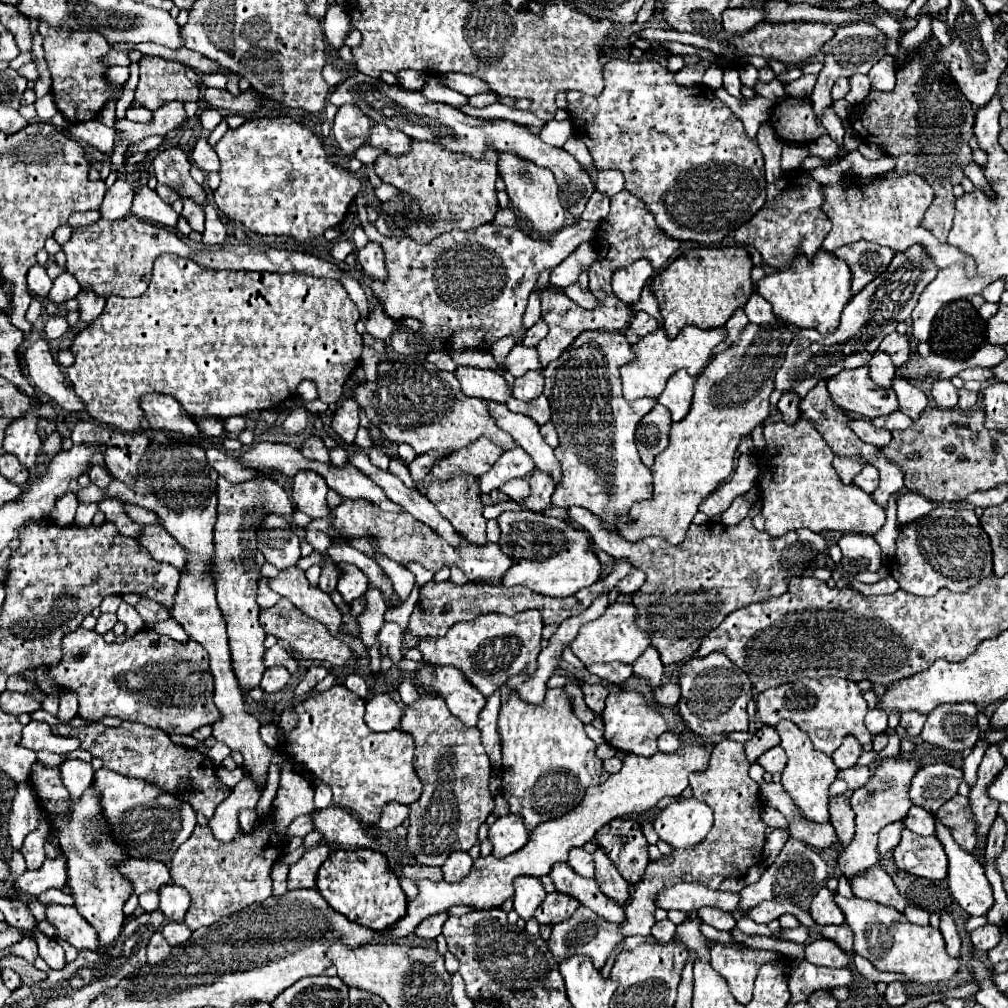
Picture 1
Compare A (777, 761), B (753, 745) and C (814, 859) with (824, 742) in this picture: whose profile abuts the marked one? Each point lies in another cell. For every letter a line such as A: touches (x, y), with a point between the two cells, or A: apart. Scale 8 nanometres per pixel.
A: apart
B: touches (767, 725)
C: apart

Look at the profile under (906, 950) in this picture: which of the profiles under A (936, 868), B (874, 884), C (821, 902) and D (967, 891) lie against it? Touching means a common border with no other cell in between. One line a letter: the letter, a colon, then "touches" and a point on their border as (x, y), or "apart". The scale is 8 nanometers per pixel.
A: apart
B: touches (878, 902)
C: touches (839, 907)
D: apart

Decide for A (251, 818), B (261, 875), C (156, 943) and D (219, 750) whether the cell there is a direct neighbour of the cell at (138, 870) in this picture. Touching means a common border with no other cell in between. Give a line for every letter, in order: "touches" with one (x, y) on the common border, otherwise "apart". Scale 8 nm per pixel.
A: apart
B: touches (171, 876)
C: apart
D: apart

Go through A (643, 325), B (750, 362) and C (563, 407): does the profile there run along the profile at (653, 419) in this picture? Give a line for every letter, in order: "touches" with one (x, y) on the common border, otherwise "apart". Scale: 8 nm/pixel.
A: apart
B: touches (665, 447)
C: touches (635, 439)

